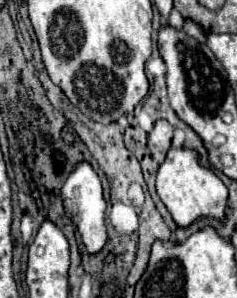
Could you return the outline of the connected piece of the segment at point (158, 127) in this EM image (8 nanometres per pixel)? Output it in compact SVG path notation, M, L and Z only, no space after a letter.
M159 119L155 121L155 127L153 131L149 133L149 151L151 151L151 157L161 163L167 155L167 149L171 147L171 137L173 137L173 127L165 121L165 119Z

